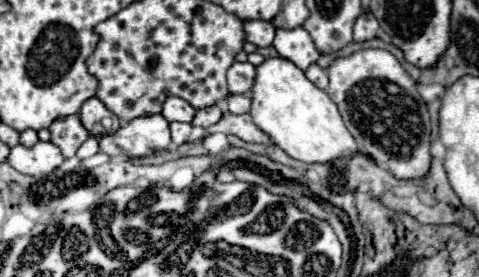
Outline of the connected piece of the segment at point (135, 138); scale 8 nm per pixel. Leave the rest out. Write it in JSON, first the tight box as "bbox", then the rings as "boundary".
{"bbox":[98,115,170,157],"boundary":[[[162,115],[136,117],[116,133],[98,137],[100,151],[110,157],[146,157],[162,153],[170,147],[170,125]]]}

